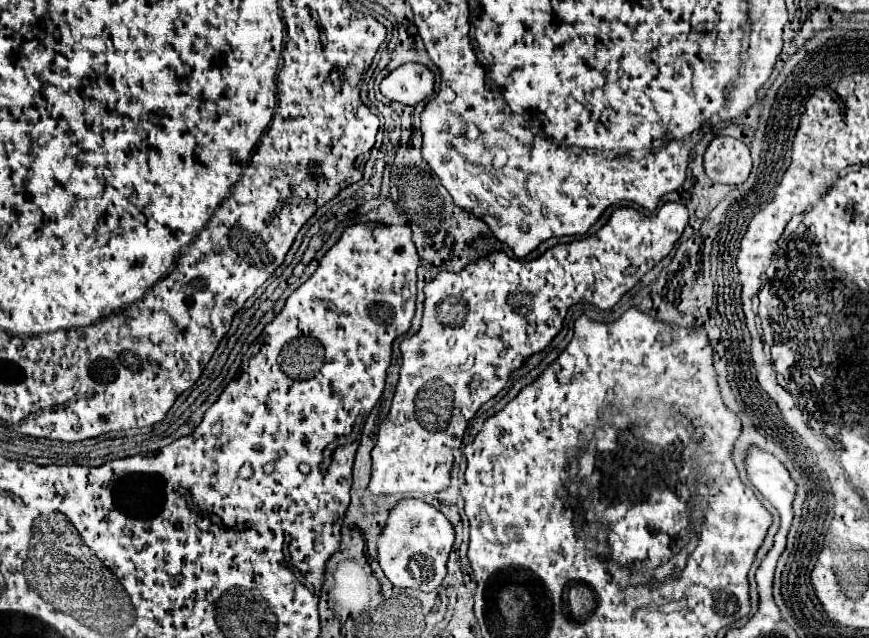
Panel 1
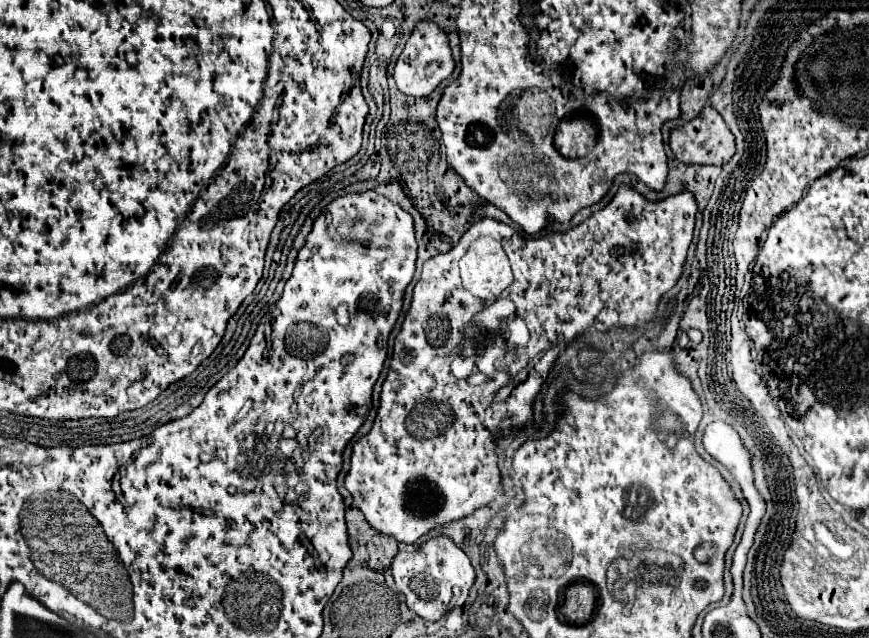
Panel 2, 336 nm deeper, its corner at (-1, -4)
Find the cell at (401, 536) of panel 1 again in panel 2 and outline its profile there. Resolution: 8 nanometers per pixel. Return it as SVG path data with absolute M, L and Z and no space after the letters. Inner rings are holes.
M436 537L414 553L400 551L392 561L392 577L396 587L404 593L410 611L426 621L438 621L446 611L464 605L468 591L474 585L476 571L468 555L452 539Z

